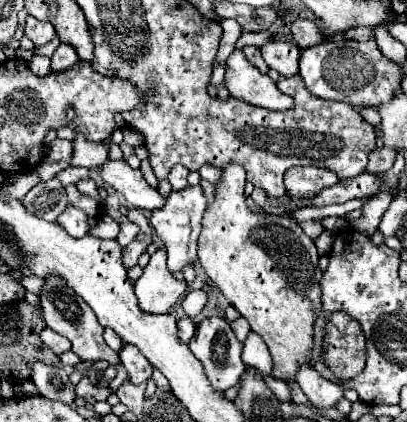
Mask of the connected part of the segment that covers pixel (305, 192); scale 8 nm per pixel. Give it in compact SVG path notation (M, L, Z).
M292 167L284 175L286 191L292 203L310 203L310 199L322 189L336 185L338 177L334 171L318 169L318 167Z

